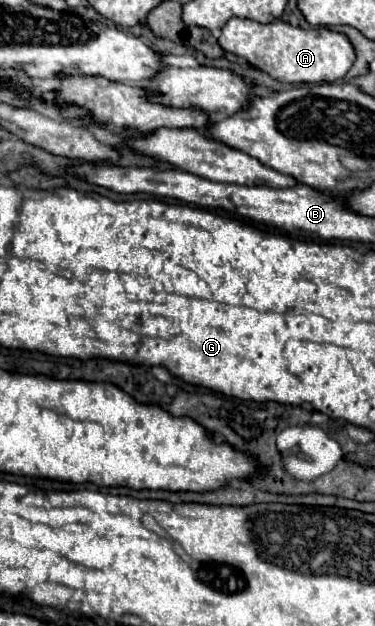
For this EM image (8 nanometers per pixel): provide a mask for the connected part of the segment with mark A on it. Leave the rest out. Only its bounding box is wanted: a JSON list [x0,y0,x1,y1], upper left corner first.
[217,17,355,83]

